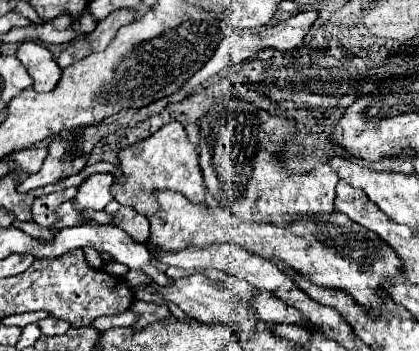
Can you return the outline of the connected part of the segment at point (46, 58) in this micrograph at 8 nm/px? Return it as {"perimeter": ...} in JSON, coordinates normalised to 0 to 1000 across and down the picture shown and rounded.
{"perimeter":[[[57,120],[43,148],[38,165],[62,188],[67,211],[81,228],[81,256],[86,262],[119,262],[134,251],[143,217],[148,217],[148,194],[134,182],[124,148],[86,120]]]}

